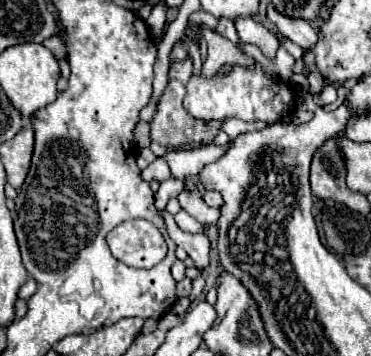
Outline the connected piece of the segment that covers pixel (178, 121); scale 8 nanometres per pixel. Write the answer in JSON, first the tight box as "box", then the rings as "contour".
{"box":[150,59,222,145],"contour":[[[192,59],[188,61],[182,61],[182,63],[172,63],[170,67],[170,73],[168,73],[168,87],[158,103],[158,109],[156,109],[156,115],[150,123],[150,137],[152,141],[158,141],[160,145],[182,145],[182,143],[188,143],[188,141],[196,141],[196,143],[210,143],[214,139],[214,135],[218,133],[218,127],[222,125],[222,121],[198,121],[198,119],[192,119],[184,107],[182,107],[182,99],[184,99],[184,85],[186,81],[190,79],[192,75]]]}

